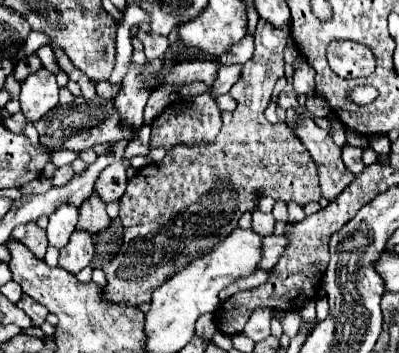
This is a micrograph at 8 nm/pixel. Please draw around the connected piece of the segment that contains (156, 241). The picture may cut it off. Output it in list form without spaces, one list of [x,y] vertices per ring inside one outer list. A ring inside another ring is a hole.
[[[260,18],[256,28],[256,50],[254,56],[244,64],[242,78],[232,86],[230,94],[238,98],[238,108],[234,112],[222,114],[222,130],[214,142],[208,146],[176,146],[172,148],[164,160],[150,162],[140,168],[130,180],[128,188],[120,198],[120,218],[124,224],[124,244],[118,256],[104,262],[106,286],[104,300],[110,304],[126,304],[138,306],[142,302],[150,302],[154,288],[162,282],[170,280],[176,272],[184,270],[192,260],[198,260],[214,250],[214,246],[226,238],[234,228],[238,228],[238,220],[246,210],[254,208],[256,196],[254,190],[264,192],[274,200],[282,200],[284,204],[296,202],[300,206],[308,202],[318,202],[322,198],[318,168],[300,142],[298,136],[290,132],[286,124],[270,124],[264,118],[264,110],[268,108],[272,88],[280,76],[284,76],[284,58],[282,50],[286,46],[286,30],[274,28],[266,20]]]

